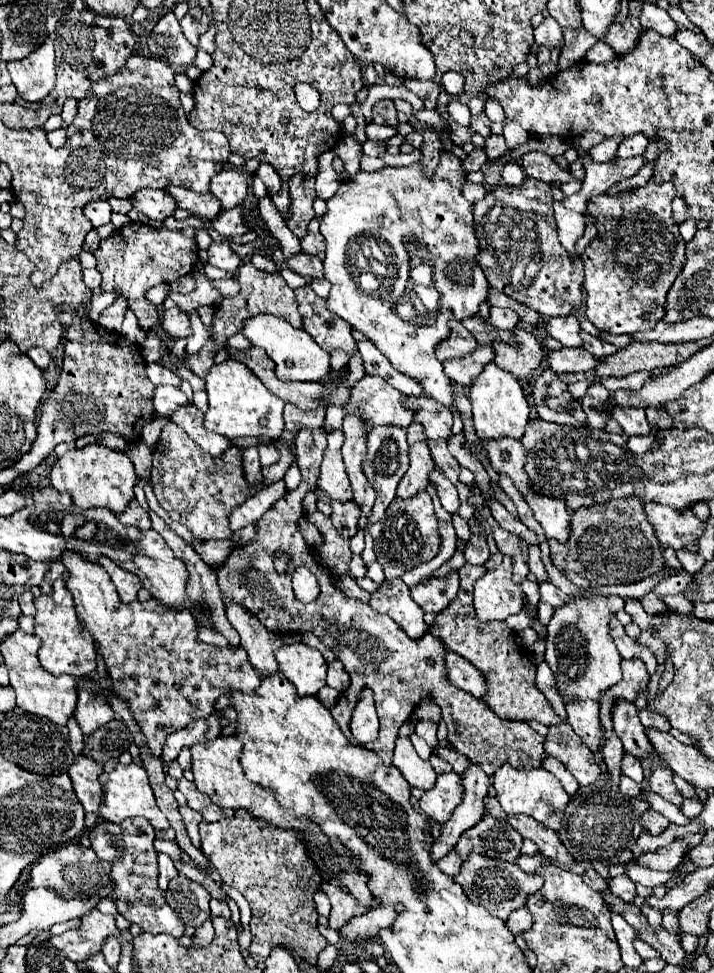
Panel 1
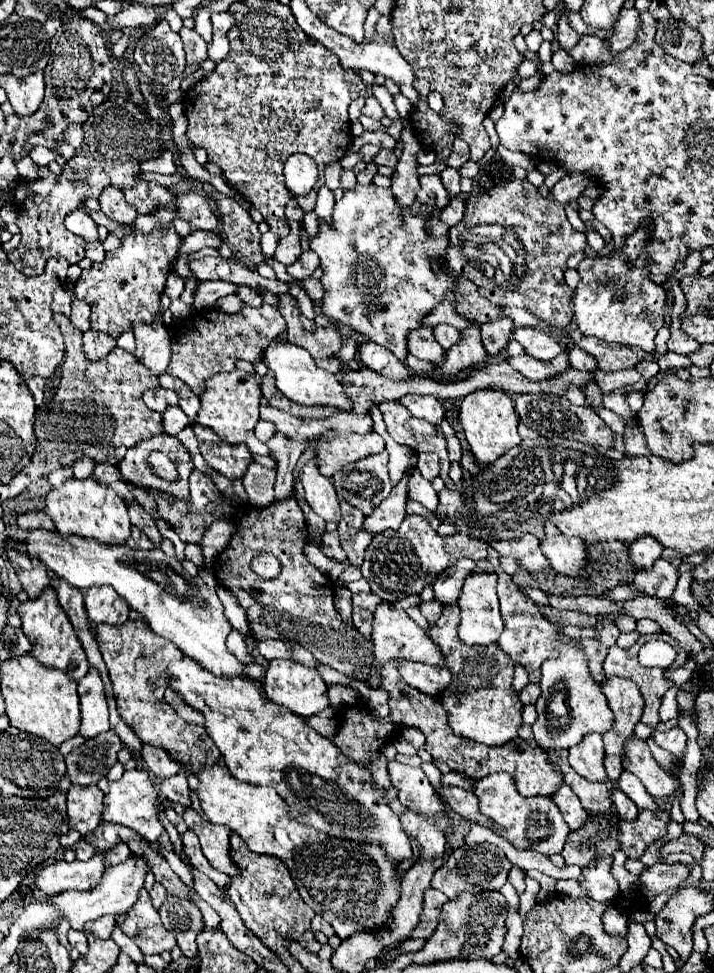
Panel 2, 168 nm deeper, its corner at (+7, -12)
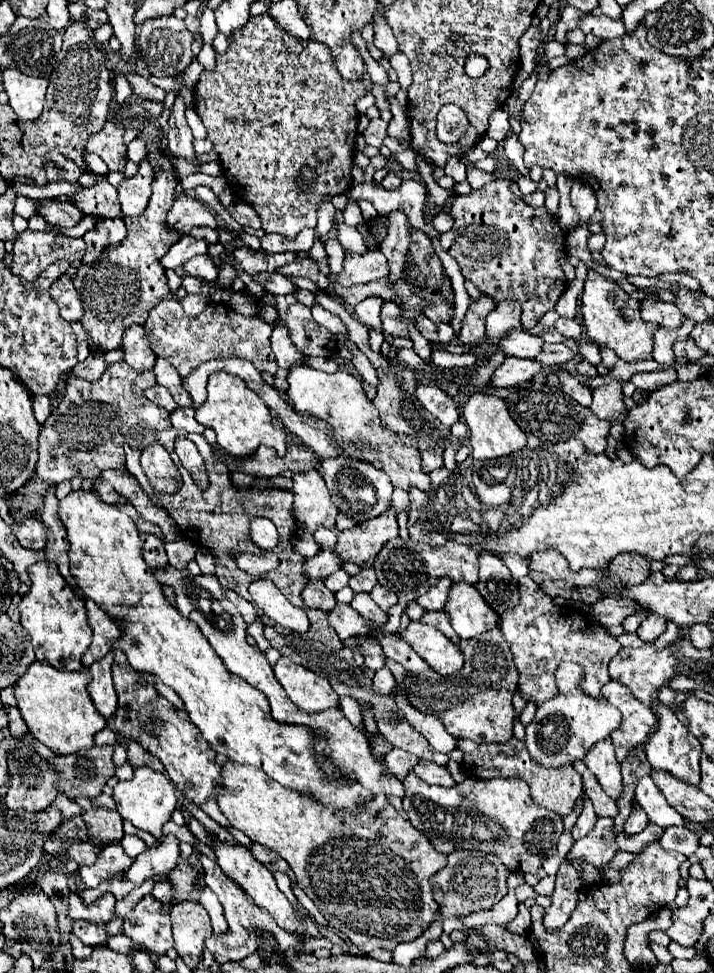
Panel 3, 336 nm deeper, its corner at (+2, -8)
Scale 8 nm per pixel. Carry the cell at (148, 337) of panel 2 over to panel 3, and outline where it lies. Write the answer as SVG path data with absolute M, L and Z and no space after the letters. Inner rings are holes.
M142 325L128 327L122 339L124 361L134 369L152 369L156 363L156 355L150 347L150 333Z

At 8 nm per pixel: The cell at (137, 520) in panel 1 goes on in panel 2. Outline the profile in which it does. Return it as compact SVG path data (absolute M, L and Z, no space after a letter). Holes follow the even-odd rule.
M131 527L131 537L129 537L127 545L131 549L155 549L155 545L151 543L151 539L143 531L139 531L137 527Z

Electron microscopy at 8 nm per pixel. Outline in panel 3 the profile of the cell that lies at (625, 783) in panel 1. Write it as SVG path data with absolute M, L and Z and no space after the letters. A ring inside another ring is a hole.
M634 803L632 813L630 813L630 817L626 819L626 825L624 825L626 833L640 833L646 825L648 825L646 813L642 811L642 807L638 807L638 803Z

